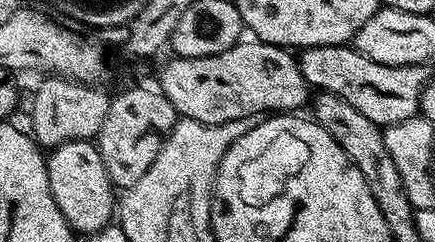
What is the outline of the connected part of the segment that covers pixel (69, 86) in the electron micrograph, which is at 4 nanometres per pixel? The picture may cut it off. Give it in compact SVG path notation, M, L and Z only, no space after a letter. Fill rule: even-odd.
M46 76L41 81L30 106L28 130L34 141L43 148L53 148L65 142L97 139L108 116L111 95L98 90L102 88L97 85L74 82L70 78Z

